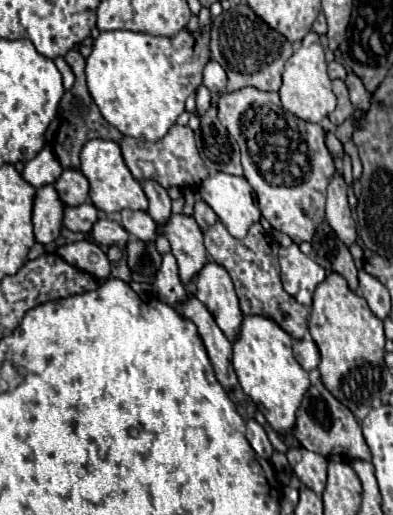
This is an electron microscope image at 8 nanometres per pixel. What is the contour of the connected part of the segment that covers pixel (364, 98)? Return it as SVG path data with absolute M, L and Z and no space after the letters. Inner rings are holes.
M348 74L346 78L346 86L350 90L350 102L354 106L354 110L360 110L362 114L370 108L370 98L372 94L364 88L364 84L360 82L360 78L356 74Z

